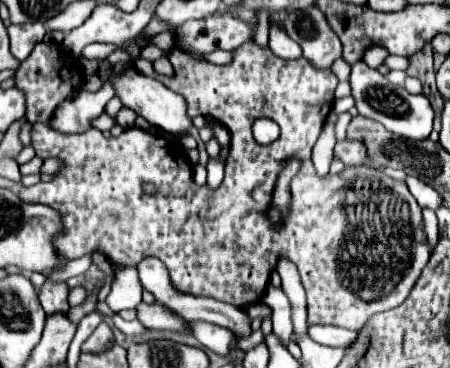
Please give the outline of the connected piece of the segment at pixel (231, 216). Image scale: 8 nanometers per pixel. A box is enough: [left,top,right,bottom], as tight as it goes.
[19,41,431,329]

